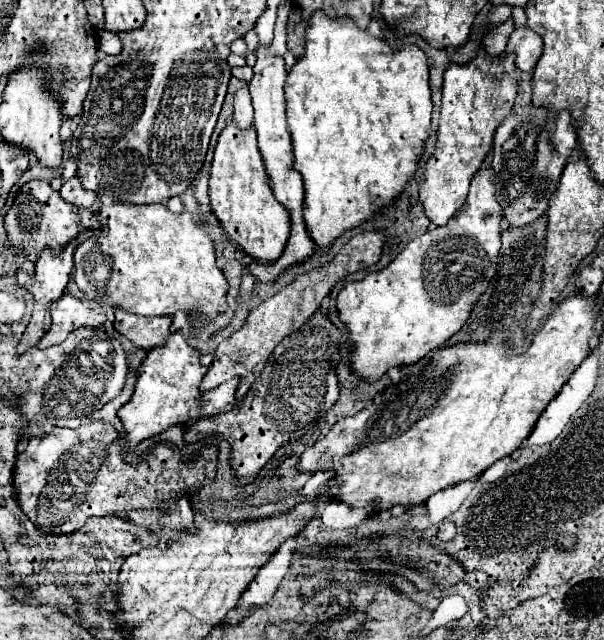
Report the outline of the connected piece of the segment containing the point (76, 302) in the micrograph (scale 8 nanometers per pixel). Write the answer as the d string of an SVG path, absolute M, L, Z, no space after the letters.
M67 292L63 298L59 298L55 304L51 304L53 322L51 328L45 332L45 336L39 340L39 348L47 348L51 344L59 344L67 338L67 334L81 326L97 328L105 322L105 316L97 314L89 308L85 302L85 296L75 296Z

